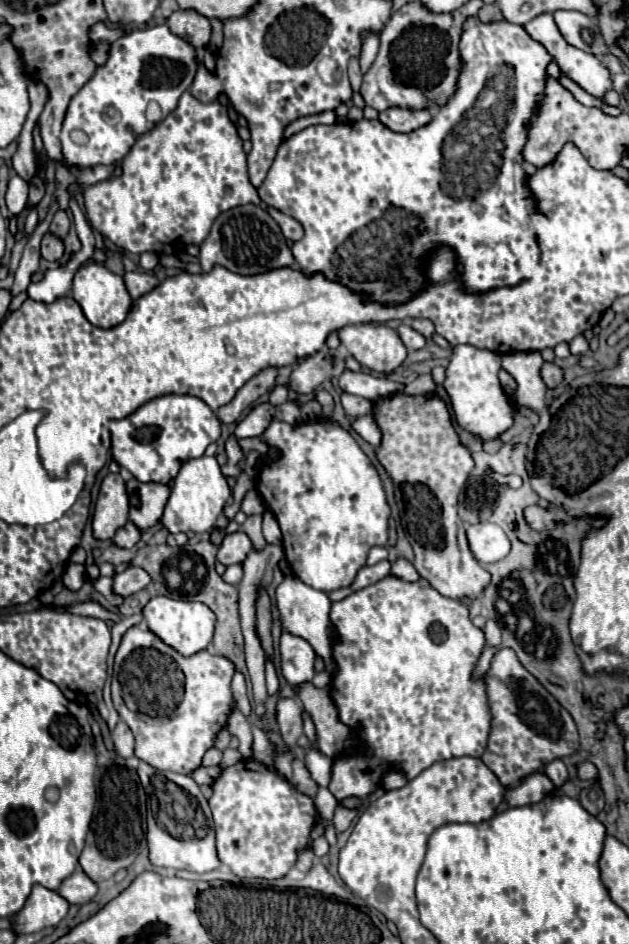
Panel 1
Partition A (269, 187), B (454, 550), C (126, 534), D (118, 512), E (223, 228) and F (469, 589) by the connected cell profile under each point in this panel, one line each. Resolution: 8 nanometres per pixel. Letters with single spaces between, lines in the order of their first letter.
A
B F
C
D
E

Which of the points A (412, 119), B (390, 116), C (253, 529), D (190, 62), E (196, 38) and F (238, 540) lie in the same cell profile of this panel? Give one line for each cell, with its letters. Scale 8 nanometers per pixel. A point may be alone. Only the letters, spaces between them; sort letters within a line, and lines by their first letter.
A B
C
D
E
F

